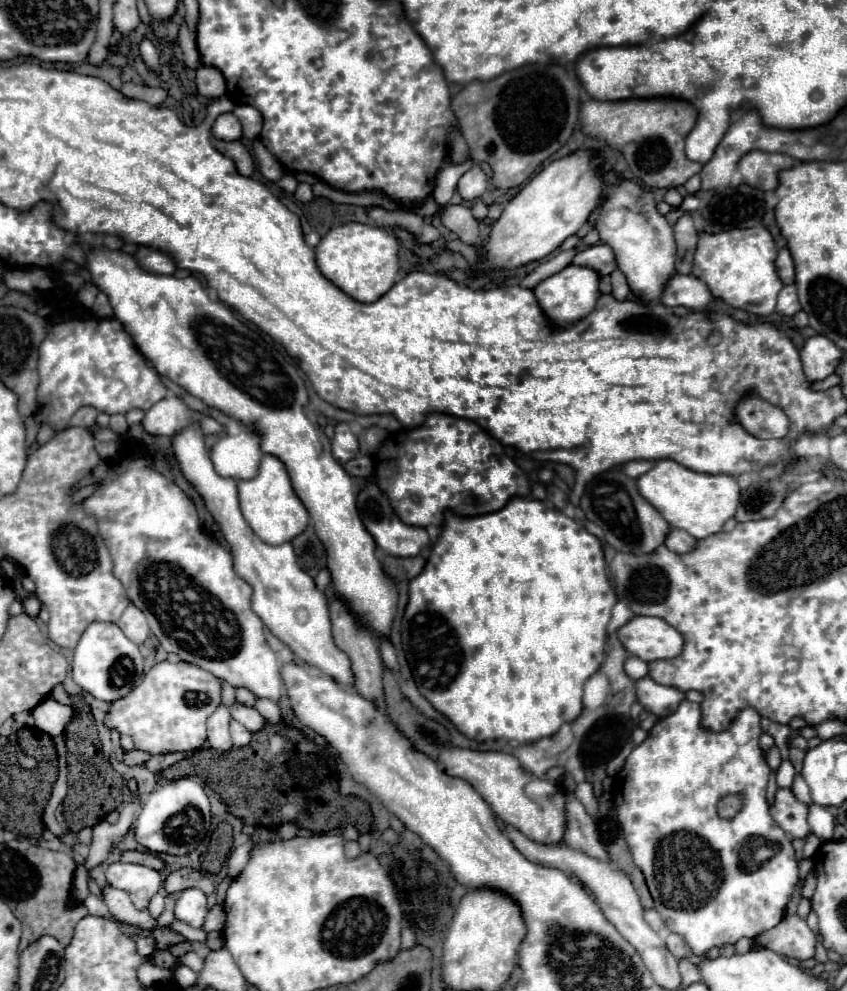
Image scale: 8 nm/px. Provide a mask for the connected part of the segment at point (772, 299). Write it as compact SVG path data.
M765 226L745 230L725 230L717 234L701 232L699 244L693 256L691 274L703 280L715 298L721 298L733 308L747 310L757 316L769 316L775 312L777 294L783 288L775 270L777 248L771 232Z

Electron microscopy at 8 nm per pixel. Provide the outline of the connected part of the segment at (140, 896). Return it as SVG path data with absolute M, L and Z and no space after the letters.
M109 864L105 876L113 888L125 890L131 896L137 910L145 910L149 900L159 892L163 884L163 878L157 870L141 864Z

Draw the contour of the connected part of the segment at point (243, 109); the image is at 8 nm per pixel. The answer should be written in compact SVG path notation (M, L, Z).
M241 104L233 110L233 114L241 120L241 126L243 126L243 136L249 138L249 140L255 140L263 128L263 118L259 114L259 110L255 106L249 106L249 104Z

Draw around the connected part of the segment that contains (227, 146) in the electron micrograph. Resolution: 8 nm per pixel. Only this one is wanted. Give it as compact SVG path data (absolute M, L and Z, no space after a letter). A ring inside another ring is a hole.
M213 140L215 148L225 154L227 158L231 158L237 166L237 170L243 174L243 176L251 176L253 170L255 170L255 162L251 158L251 152L245 148L243 142L235 140L235 142L225 142L225 140Z

